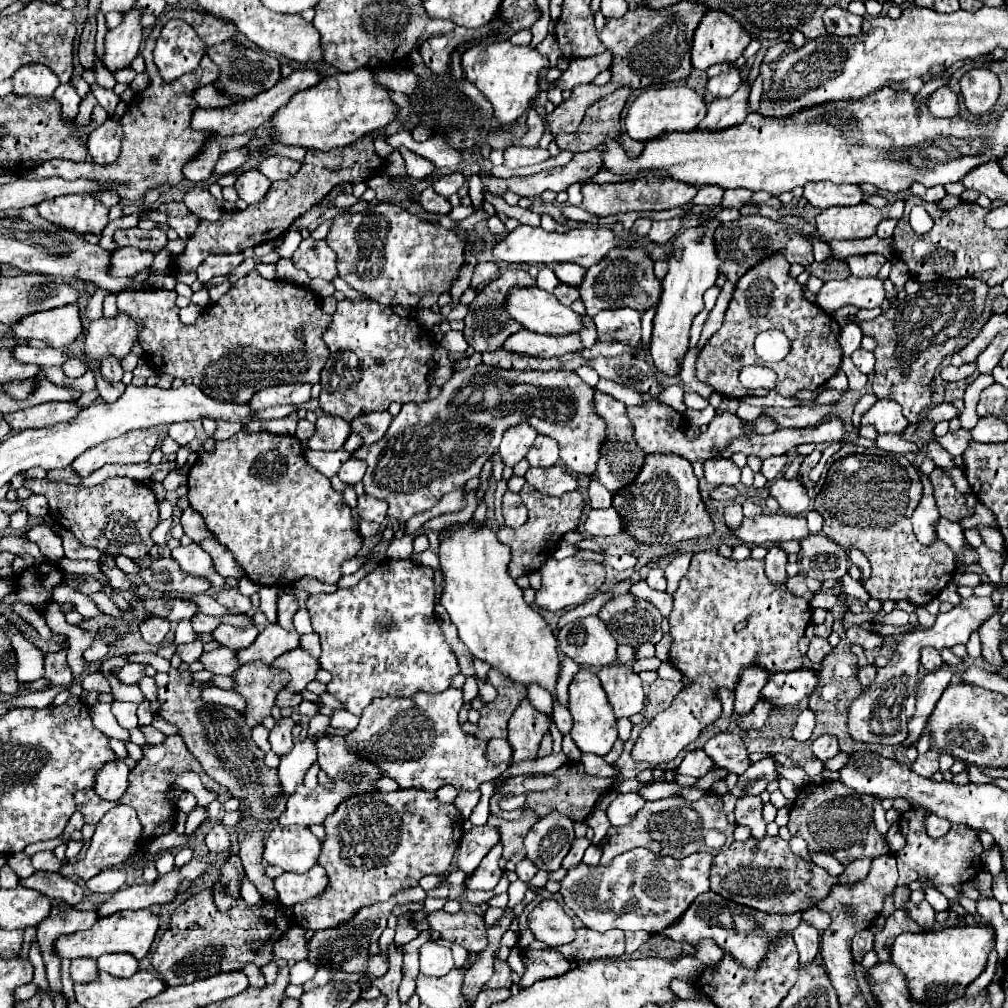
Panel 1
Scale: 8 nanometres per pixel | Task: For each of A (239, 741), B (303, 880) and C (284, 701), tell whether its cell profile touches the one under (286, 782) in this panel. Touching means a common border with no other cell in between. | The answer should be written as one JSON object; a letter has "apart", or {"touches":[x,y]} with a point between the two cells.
{"A":{"touches":[279,786]},"B":"apart","C":"apart"}

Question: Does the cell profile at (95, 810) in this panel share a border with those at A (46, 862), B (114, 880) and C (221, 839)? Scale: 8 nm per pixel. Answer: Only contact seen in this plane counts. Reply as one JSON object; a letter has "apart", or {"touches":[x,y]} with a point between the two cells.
{"A":"apart","B":"apart","C":"apart"}

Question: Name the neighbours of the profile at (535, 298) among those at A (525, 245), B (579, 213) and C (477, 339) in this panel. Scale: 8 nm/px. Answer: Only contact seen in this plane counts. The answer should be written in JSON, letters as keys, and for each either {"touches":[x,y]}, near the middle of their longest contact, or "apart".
{"A":"apart","B":"apart","C":{"touches":[505,303]}}

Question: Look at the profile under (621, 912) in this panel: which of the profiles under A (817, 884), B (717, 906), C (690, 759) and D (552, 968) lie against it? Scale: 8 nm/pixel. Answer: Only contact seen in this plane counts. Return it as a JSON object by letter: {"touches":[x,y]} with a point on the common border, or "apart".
{"A":{"touches":[709,872]},"B":{"touches":[683,912]},"C":"apart","D":"apart"}

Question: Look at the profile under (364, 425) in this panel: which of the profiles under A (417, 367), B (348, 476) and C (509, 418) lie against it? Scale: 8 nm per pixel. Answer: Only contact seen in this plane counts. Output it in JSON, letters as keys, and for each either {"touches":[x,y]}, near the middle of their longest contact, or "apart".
{"A":{"touches":[368,413]},"B":"apart","C":{"touches":[383,436]}}

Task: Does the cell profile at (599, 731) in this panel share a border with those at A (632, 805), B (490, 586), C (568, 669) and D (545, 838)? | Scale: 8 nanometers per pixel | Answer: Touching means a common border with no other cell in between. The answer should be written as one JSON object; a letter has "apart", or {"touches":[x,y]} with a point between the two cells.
{"A":"apart","B":{"touches":[572,719]},"C":{"touches":[568,687]},"D":"apart"}

